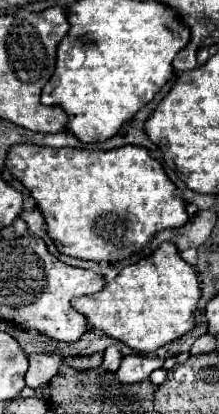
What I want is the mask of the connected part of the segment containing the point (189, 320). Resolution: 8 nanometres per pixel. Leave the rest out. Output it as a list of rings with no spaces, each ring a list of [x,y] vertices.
[[[162,243],[150,257],[124,267],[114,281],[108,281],[102,291],[74,299],[80,311],[94,329],[132,347],[138,353],[152,353],[158,347],[180,339],[196,327],[196,305],[202,295],[198,275],[188,265],[174,243]]]

